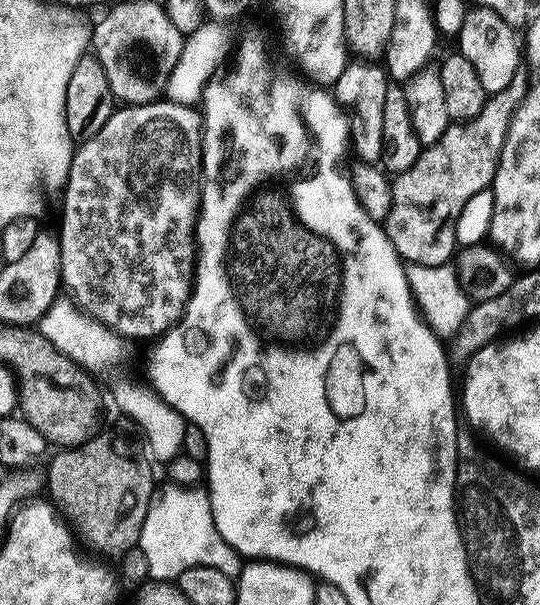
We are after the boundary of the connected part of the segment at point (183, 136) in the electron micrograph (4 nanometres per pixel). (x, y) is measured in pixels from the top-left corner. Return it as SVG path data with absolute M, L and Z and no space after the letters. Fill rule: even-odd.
M161 98L143 108L140 106L120 106L112 116L94 134L92 140L83 141L72 153L72 165L68 171L68 180L62 185L64 192L64 213L60 216L60 278L65 289L69 288L81 309L99 318L118 335L131 340L148 340L159 338L173 328L184 317L184 307L192 297L194 287L194 269L198 263L196 245L196 223L200 218L200 190L202 187L202 169L204 167L204 122L201 113L187 104L174 104L167 98ZM145 116L148 121L136 128L136 120Z

